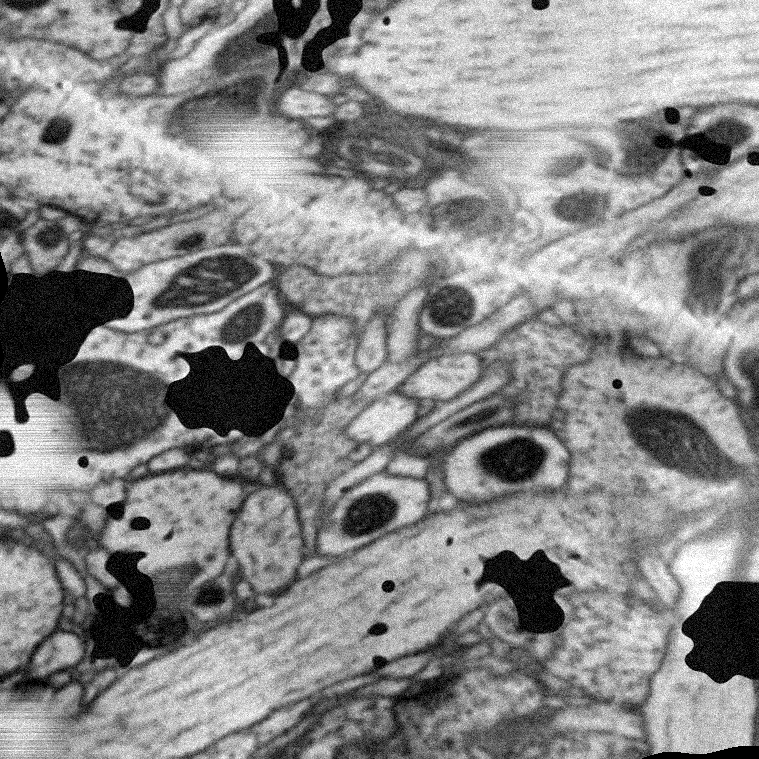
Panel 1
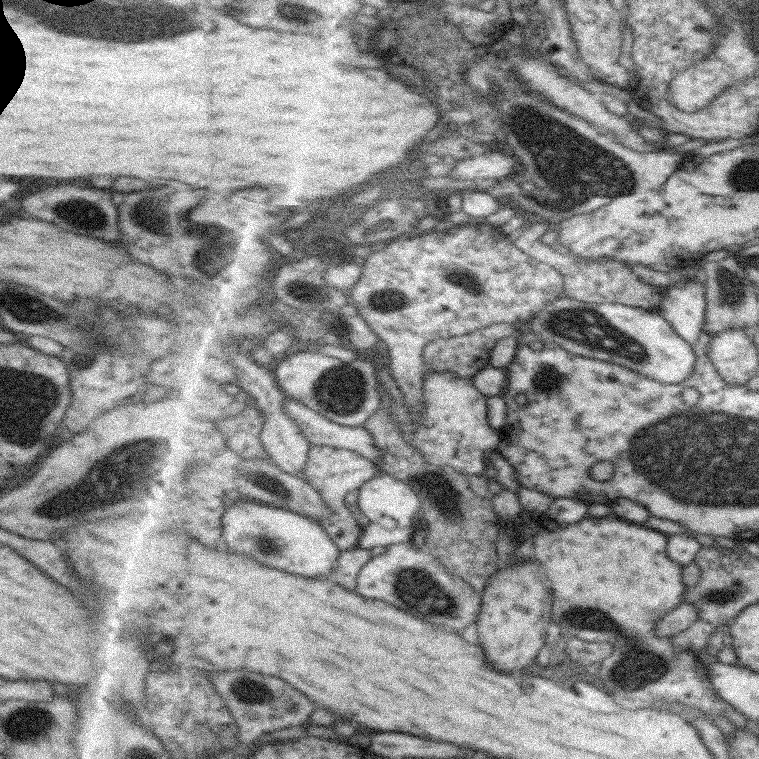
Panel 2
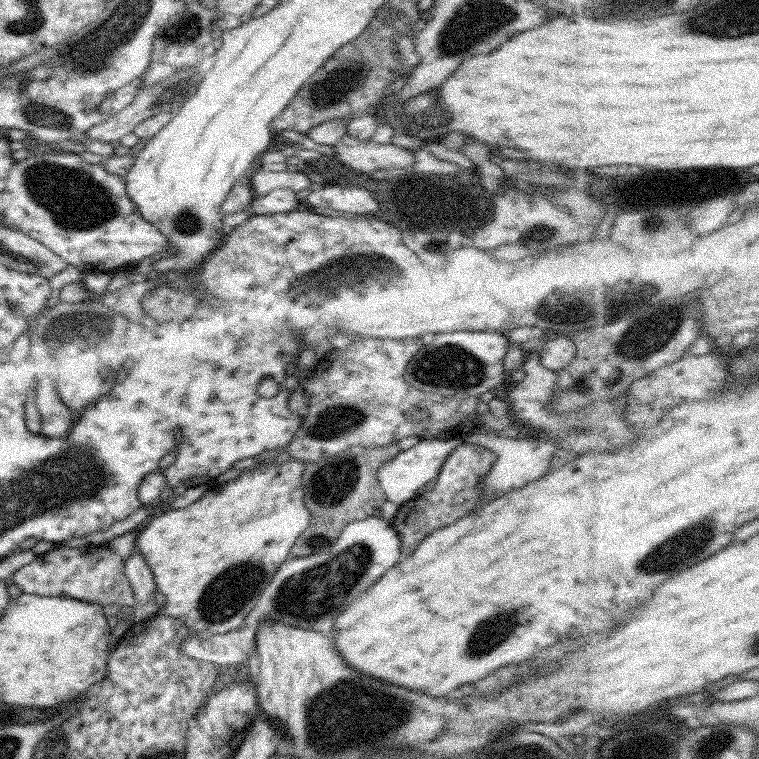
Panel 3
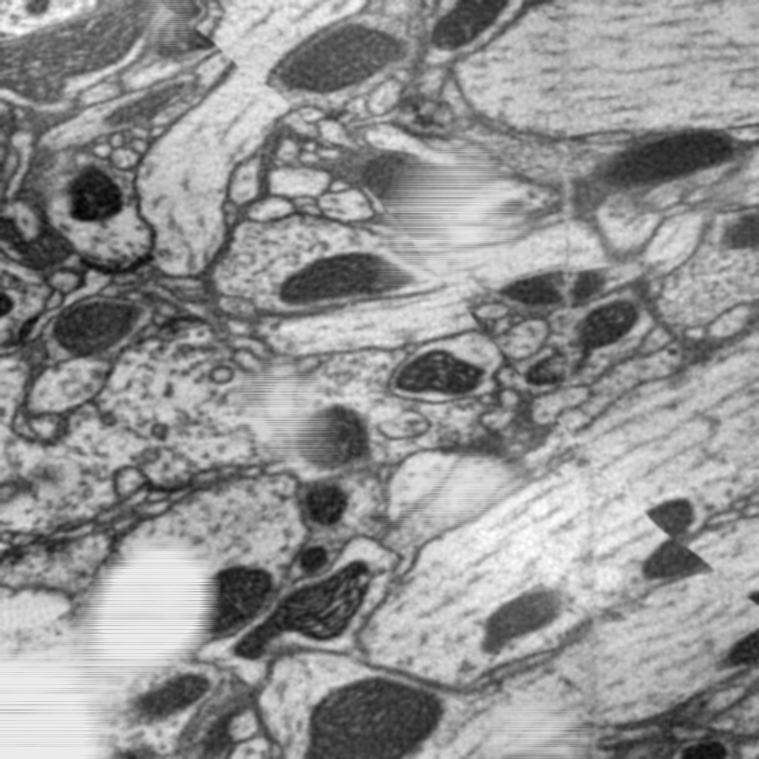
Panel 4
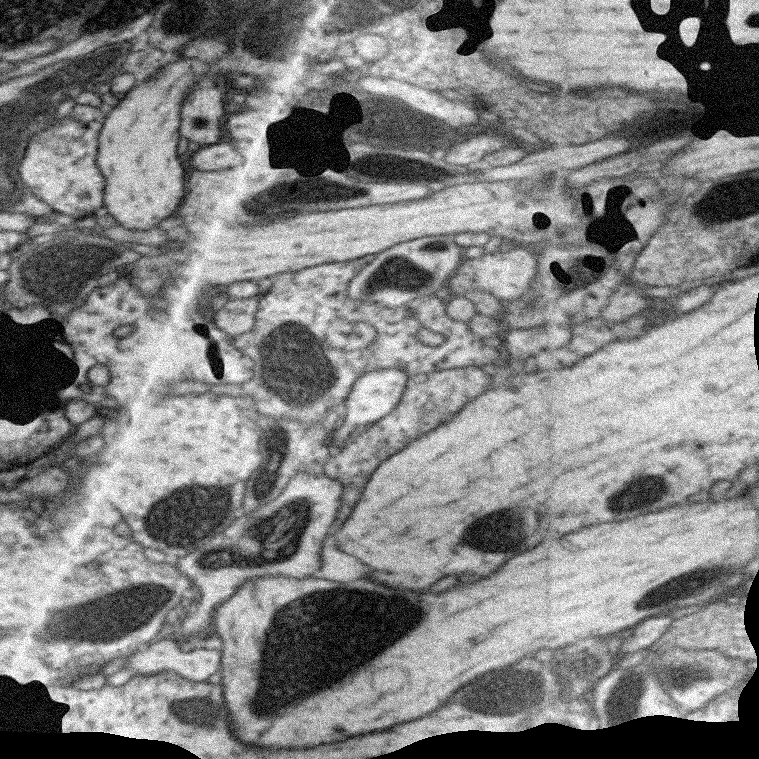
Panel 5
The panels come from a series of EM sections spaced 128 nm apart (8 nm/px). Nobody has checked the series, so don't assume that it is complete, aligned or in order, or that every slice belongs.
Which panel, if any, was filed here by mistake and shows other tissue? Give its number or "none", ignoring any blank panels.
none

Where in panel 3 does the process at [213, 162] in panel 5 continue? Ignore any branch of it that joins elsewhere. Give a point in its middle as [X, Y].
[279, 201]

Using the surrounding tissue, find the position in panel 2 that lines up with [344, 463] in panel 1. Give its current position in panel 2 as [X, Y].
[434, 534]

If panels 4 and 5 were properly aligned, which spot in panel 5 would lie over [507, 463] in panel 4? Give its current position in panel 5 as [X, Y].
[463, 376]

